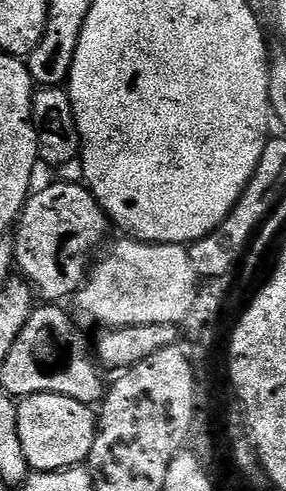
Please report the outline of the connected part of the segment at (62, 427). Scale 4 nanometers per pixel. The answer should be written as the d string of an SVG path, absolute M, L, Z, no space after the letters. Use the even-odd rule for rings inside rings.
M33 393L18 401L17 427L25 459L31 470L43 473L75 468L90 456L95 442L97 414L79 400L55 393Z

